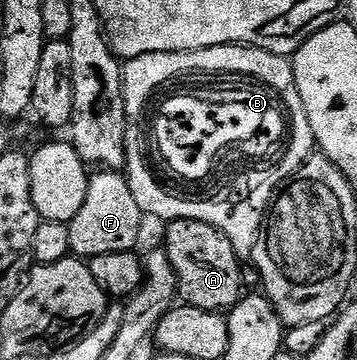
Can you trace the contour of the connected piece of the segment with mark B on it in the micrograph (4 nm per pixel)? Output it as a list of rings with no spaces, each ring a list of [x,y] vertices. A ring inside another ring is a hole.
[[[230,45],[228,47],[208,47],[202,51],[168,51],[167,53],[147,53],[143,57],[135,57],[128,60],[124,64],[123,74],[125,76],[125,166],[123,168],[124,174],[129,181],[129,188],[131,194],[135,197],[135,201],[139,204],[142,216],[149,217],[154,215],[157,219],[165,219],[164,221],[172,221],[174,219],[198,219],[203,221],[207,225],[211,225],[215,229],[219,229],[227,237],[227,241],[231,241],[231,245],[235,249],[238,259],[245,261],[252,256],[255,249],[255,241],[259,241],[259,229],[261,228],[261,222],[265,220],[265,212],[269,210],[269,200],[273,198],[278,187],[285,182],[289,176],[294,175],[298,169],[303,166],[305,160],[309,158],[311,152],[314,150],[315,144],[313,142],[313,134],[311,133],[311,125],[307,121],[307,113],[303,109],[303,101],[299,97],[297,92],[297,86],[295,85],[295,77],[293,76],[292,62],[286,56],[276,55],[270,51],[264,51],[258,47],[246,47],[244,45]],[[191,105],[211,105],[211,107],[235,107],[235,117],[237,119],[229,119],[229,125],[233,121],[233,127],[209,127],[209,129],[197,129],[193,127],[193,123],[189,123],[191,119],[187,117],[187,123],[183,123],[181,131],[183,133],[229,133],[229,139],[227,143],[223,143],[221,147],[217,147],[217,153],[209,153],[209,155],[189,155],[187,159],[193,161],[193,165],[187,165],[189,171],[193,173],[183,173],[183,175],[177,175],[175,171],[179,171],[181,165],[165,165],[163,163],[163,157],[161,153],[153,151],[155,149],[155,137],[153,141],[151,139],[139,139],[139,131],[147,131],[147,123],[157,123],[157,135],[159,135],[159,121],[163,115],[177,115],[177,117],[183,117],[183,115],[191,115]]]

